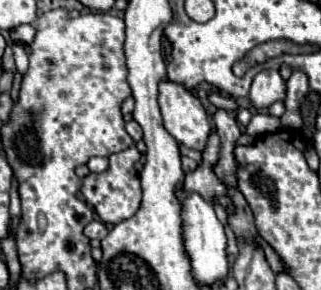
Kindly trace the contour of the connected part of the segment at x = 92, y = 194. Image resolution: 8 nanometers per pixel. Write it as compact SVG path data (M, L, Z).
M132 145L120 153L112 153L110 157L110 165L106 171L102 173L88 173L82 179L82 189L80 193L84 195L86 203L94 207L94 211L98 213L98 217L104 223L112 223L116 225L118 221L124 221L128 217L132 217L142 201L142 189L140 189L140 181L138 181L138 171L134 167L134 163L140 159L138 149Z

